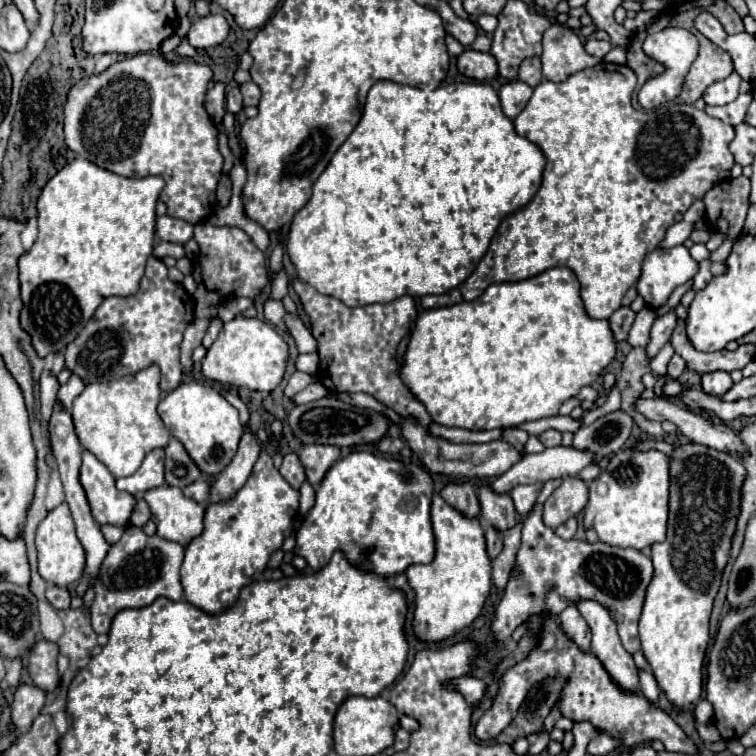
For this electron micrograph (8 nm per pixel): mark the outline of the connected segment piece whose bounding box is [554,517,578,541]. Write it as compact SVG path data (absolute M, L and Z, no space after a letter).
M570 517L566 523L562 523L560 527L556 527L554 529L554 533L558 535L558 537L562 537L562 539L572 539L574 537L574 533L576 533L576 527L578 527L578 523L576 523L576 519L574 517Z

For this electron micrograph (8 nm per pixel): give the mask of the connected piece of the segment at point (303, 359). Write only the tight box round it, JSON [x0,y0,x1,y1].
[296,353,318,375]

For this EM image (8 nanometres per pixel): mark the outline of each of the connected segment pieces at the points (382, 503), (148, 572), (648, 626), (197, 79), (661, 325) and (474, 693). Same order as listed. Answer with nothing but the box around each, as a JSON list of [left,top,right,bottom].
[[294,451,434,577],[90,525,184,633],[640,443,746,707],[64,53,224,223],[646,311,678,359],[450,677,486,707]]

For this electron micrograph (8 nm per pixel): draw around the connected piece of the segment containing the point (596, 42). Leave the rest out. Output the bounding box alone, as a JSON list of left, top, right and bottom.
[586,39,612,59]

